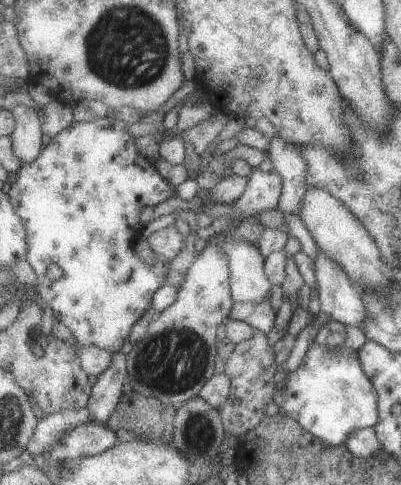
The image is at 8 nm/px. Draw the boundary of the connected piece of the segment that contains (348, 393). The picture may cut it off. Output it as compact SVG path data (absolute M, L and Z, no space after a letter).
M314 342L311 345L298 368L294 371L287 371L280 379L286 386L286 398L281 408L310 435L316 436L328 446L340 446L340 444L345 444L350 432L360 430L360 428L374 427L378 422L376 388L362 370L358 353L350 350L346 344L328 346Z

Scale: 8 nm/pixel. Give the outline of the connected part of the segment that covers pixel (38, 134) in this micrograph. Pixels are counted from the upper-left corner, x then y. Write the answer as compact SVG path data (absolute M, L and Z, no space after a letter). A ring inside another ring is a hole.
M18 104L13 108L18 128L12 136L11 153L22 162L21 166L36 162L44 152L44 123L42 113L33 107Z

